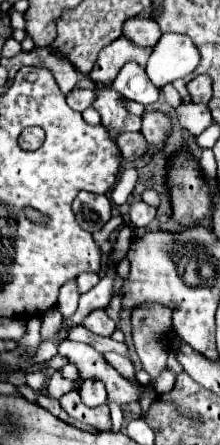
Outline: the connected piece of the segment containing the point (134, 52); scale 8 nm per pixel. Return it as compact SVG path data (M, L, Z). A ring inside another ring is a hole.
M123 36L117 38L115 42L111 42L109 46L105 46L97 58L97 70L93 66L93 70L89 72L89 80L93 84L109 84L115 80L115 76L119 74L119 70L123 68L125 62L137 62L139 66L147 66L151 48L141 48L141 46L133 46L129 40L125 40Z

